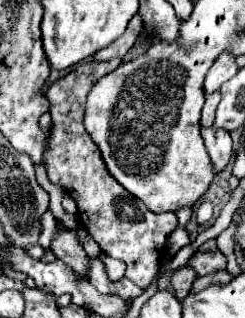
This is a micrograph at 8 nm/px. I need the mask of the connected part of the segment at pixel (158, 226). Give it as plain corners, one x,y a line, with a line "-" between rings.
121,60
109,62
83,62
67,76
53,82
45,98
49,100
49,114
53,118
51,132
47,136
47,148
43,154
43,162
47,166
49,180
61,186
69,196
77,202
77,218
89,232
89,236
99,244
99,248
127,264
125,276
135,282
139,288
147,288
149,282
159,272
161,250
169,238
169,234
177,228
177,216
173,212
155,214
145,208
141,200
131,196
107,170
101,152
89,132
85,130
85,102
93,84
113,72

